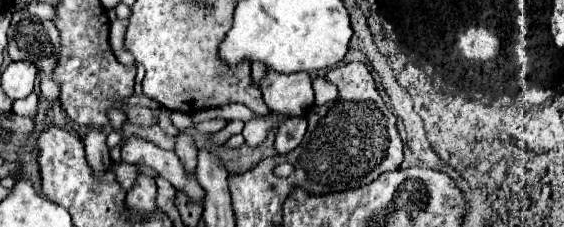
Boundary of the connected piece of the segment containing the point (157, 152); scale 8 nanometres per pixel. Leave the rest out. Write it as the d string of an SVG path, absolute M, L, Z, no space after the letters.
M129 136L129 138L123 138L121 142L121 156L123 156L123 162L127 164L139 164L139 166L149 166L157 170L157 174L167 178L177 190L185 192L193 202L203 202L205 190L199 186L195 176L185 174L175 152L163 150L139 136Z

